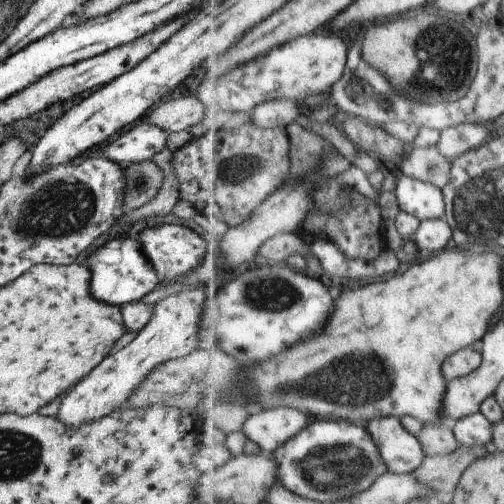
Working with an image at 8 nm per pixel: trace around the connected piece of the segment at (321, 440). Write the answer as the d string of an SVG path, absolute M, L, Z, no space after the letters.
M317 419L275 453L279 480L292 492L322 502L340 502L368 490L389 471L379 445L365 424Z

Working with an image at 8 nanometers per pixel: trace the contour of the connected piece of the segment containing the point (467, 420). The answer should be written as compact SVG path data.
M482 411L461 418L453 427L462 445L485 446L494 440L494 423Z

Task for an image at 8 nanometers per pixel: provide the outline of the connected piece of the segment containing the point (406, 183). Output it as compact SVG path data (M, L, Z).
M400 173L396 194L400 208L418 215L422 221L446 219L446 194L439 186Z

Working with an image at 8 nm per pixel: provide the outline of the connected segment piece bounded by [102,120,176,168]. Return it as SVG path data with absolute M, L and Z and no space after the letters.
M144 120L142 124L137 124L132 130L108 142L102 153L124 168L130 163L152 161L153 156L175 142L158 125Z

